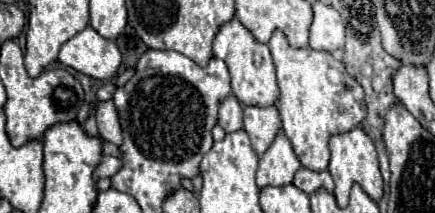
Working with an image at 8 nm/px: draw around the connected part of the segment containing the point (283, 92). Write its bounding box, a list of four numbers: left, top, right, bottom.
[268,30,366,170]

